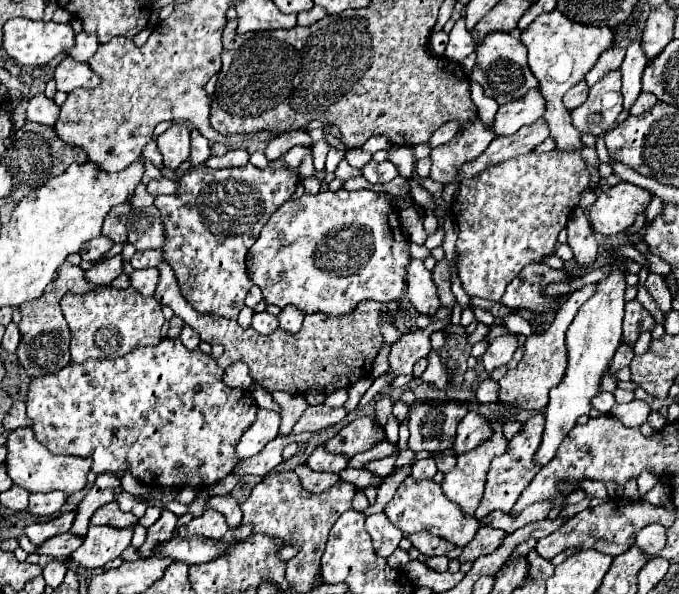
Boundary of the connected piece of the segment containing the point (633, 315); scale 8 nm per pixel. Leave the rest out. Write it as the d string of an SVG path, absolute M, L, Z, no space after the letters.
M631 300L631 304L625 306L625 320L623 320L623 336L621 342L625 346L633 346L641 332L653 332L655 318L643 308L641 302Z

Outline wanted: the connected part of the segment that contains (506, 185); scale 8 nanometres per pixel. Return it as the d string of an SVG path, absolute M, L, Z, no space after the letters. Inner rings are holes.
M557 150L547 154L523 154L503 164L491 166L475 178L463 180L459 184L459 194L453 202L453 214L459 222L457 268L463 290L471 298L479 296L485 300L499 300L507 284L521 272L521 268L533 262L541 262L543 256L553 254L557 234L565 228L569 214L581 200L581 194L591 188L589 182L589 170L583 164L581 154L561 154Z

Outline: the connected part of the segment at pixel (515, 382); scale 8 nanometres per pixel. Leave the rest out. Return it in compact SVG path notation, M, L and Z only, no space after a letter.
M587 284L581 290L575 290L571 294L571 298L567 298L567 302L563 304L563 308L559 308L553 324L549 326L549 330L545 330L543 334L531 334L525 340L525 354L519 360L517 368L509 370L501 380L499 380L499 402L505 408L523 408L523 410L541 410L547 406L549 402L549 390L553 386L557 386L565 374L567 368L567 350L565 350L565 332L567 326L571 324L573 316L577 314L577 308L595 294L595 284Z

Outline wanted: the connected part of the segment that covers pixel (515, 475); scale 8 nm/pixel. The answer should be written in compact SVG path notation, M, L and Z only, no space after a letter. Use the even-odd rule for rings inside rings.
M537 414L531 416L527 422L523 422L523 428L513 436L513 440L507 446L507 452L503 456L493 458L491 468L487 472L487 484L485 484L485 496L481 506L477 508L475 516L481 520L485 514L489 514L491 510L503 510L503 512L511 512L515 500L519 498L519 494L527 488L527 484L531 484L531 480L535 478L535 474L539 472L541 464L535 464L535 452L539 450L541 444L541 436L543 436L543 428L545 428L545 416Z

